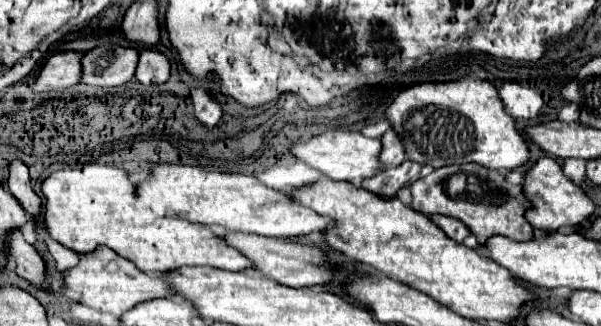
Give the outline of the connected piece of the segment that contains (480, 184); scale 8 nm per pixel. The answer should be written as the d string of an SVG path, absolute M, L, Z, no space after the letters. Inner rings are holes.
M475 162L453 164L433 170L429 176L411 182L413 208L423 214L445 214L461 220L477 236L479 244L485 244L491 236L507 236L511 240L531 240L533 228L525 220L523 212L529 208L527 198L521 192L521 186L505 182L505 172L483 168Z

